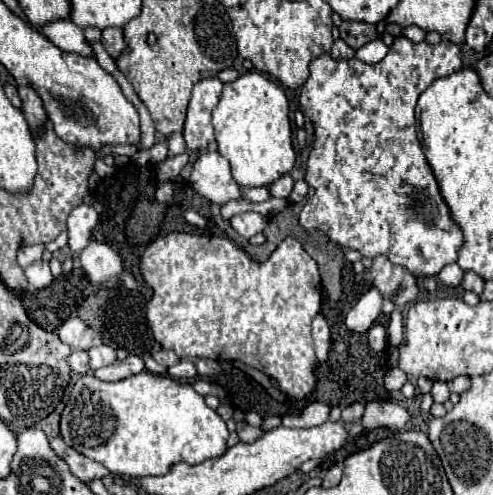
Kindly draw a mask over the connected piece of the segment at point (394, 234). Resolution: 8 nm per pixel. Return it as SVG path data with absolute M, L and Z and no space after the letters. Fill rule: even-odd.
M398 37L382 63L376 65L366 65L358 59L336 61L330 55L314 59L310 63L310 77L300 89L300 105L304 115L314 123L314 147L308 157L304 181L316 193L306 201L300 213L300 225L304 229L320 229L340 247L356 249L364 257L386 255L394 265L406 267L416 277L432 277L444 265L454 263L458 259L458 247L462 247L462 233L454 227L424 157L416 133L414 107L430 83L462 67L462 53L454 43L412 43L406 37Z

